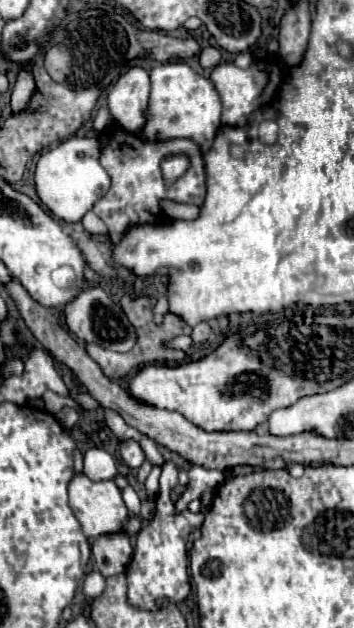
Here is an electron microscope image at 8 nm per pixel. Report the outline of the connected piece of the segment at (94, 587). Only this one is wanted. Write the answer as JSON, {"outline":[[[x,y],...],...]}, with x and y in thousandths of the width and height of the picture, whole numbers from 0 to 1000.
{"outline":[[[277,909],[249,912],[249,919],[237,925],[237,944],[243,944],[243,951],[271,954],[294,938],[299,938],[299,922]]]}

